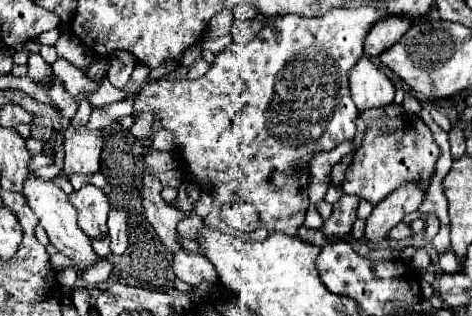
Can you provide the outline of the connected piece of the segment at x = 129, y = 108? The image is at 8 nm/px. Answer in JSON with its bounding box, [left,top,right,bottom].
[87,93,138,130]

